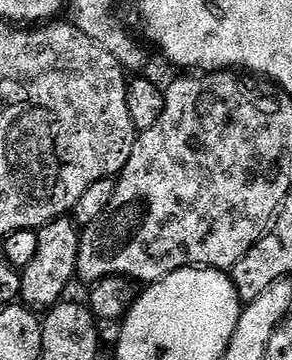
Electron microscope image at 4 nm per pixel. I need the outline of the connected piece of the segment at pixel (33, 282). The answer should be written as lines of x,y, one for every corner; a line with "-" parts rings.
70,217
53,219
51,223
39,227
37,232
36,254
20,271
22,276
20,303
21,306
28,307
35,313
45,313
56,304
63,302
65,295
62,294
69,289
70,282
75,282
78,254
82,251
82,235
79,227

